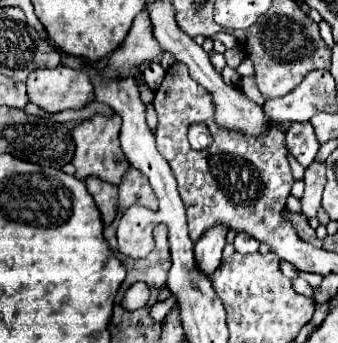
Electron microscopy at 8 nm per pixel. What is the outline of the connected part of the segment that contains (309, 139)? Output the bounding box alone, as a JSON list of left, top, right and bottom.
[287,122,319,166]

